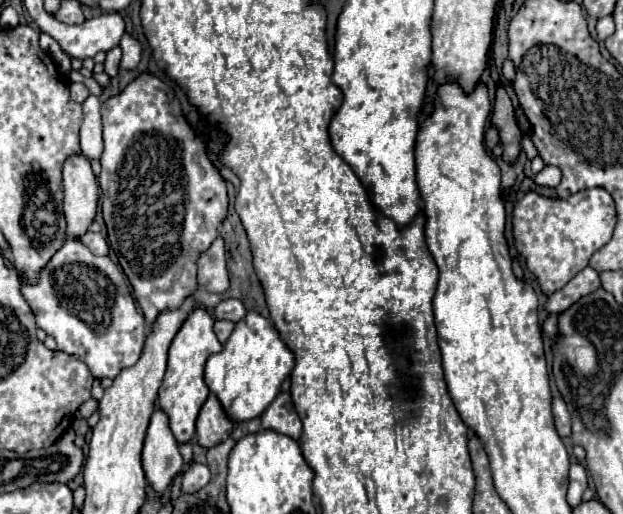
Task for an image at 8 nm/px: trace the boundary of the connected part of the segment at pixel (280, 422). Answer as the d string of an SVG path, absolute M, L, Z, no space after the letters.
M280 392L274 398L274 402L264 410L262 428L284 434L284 436L290 436L294 440L300 440L302 422L300 422L300 416L294 410L290 392Z

